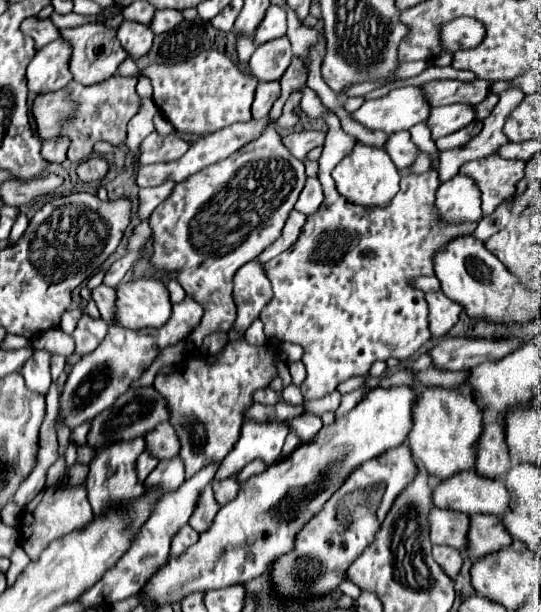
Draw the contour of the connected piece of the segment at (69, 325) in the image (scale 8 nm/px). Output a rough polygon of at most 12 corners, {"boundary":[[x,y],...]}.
{"boundary":[[87,301],[77,310],[66,311],[61,316],[59,328],[66,334],[71,334],[82,316]]}

